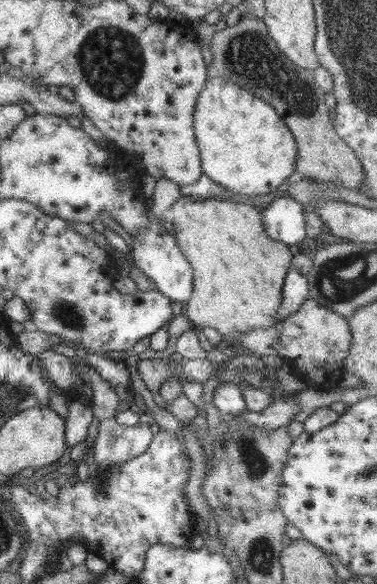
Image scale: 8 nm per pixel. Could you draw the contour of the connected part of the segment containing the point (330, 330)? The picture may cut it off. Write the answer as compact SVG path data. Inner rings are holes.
M310 297L296 313L285 316L280 328L278 354L285 362L304 373L318 387L327 376L335 375L340 381L342 360L347 358L352 341L348 319L321 306Z

